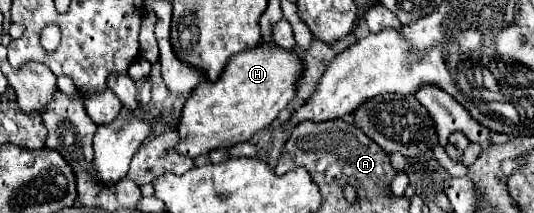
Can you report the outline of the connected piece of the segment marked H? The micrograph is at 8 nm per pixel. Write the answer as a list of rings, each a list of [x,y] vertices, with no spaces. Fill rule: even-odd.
[[[275,45],[233,55],[217,81],[203,79],[185,101],[177,125],[179,141],[175,151],[189,159],[197,159],[213,149],[249,141],[257,131],[269,127],[295,97],[295,81],[301,67],[303,59],[297,51],[281,51]]]

